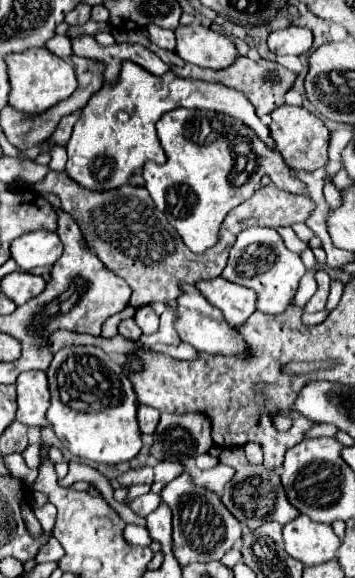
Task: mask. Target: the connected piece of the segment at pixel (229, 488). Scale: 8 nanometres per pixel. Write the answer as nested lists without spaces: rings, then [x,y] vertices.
[[[219,456],[221,464],[227,464],[237,470],[235,478],[225,484],[223,490],[223,504],[229,508],[229,512],[249,528],[259,528],[259,524],[265,522],[279,522],[287,524],[299,516],[299,510],[289,504],[285,490],[281,486],[279,474],[275,470],[269,470],[265,466],[249,466],[245,456]]]

